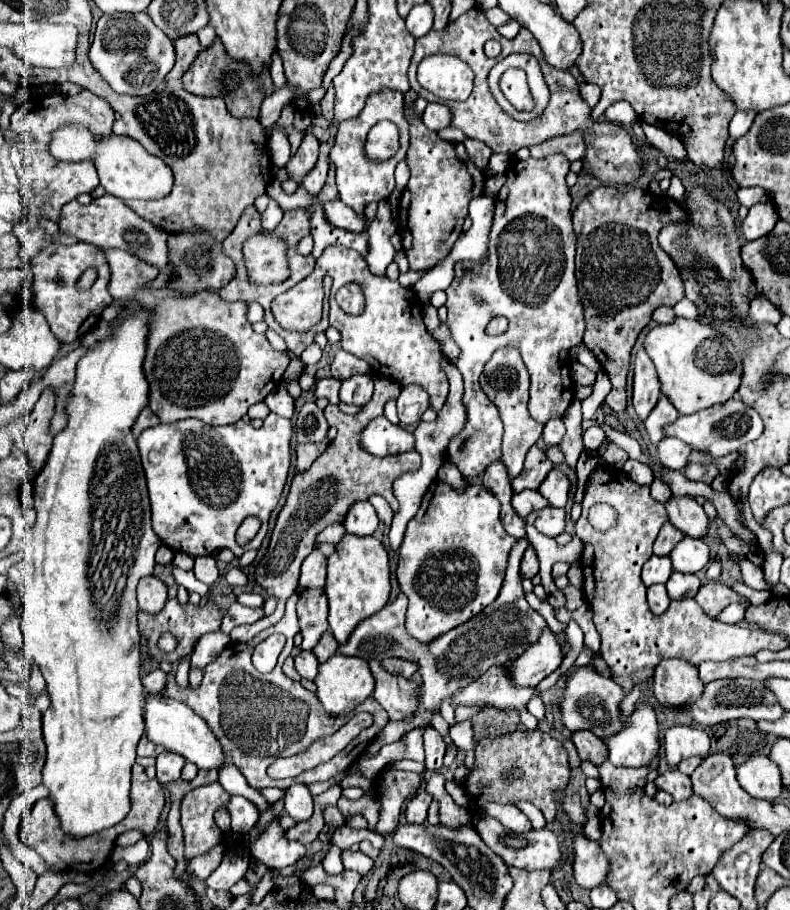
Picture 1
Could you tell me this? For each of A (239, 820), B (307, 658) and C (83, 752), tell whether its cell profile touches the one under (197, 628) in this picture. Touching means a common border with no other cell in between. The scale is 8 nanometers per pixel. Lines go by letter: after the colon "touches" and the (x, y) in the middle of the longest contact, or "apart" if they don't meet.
A: apart
B: apart
C: touches (137, 624)

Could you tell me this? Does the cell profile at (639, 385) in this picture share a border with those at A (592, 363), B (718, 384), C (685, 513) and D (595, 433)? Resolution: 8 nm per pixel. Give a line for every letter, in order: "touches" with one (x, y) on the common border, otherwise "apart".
A: apart
B: touches (655, 368)
C: apart
D: apart

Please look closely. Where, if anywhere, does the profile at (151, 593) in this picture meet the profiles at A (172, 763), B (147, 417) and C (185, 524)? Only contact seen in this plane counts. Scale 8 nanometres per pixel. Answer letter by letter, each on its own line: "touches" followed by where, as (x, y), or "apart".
A: apart
B: apart
C: apart

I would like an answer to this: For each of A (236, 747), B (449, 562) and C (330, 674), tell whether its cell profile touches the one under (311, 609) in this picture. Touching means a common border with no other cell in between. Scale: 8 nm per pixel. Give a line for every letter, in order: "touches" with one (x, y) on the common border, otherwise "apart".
A: touches (297, 612)
B: apart
C: apart

